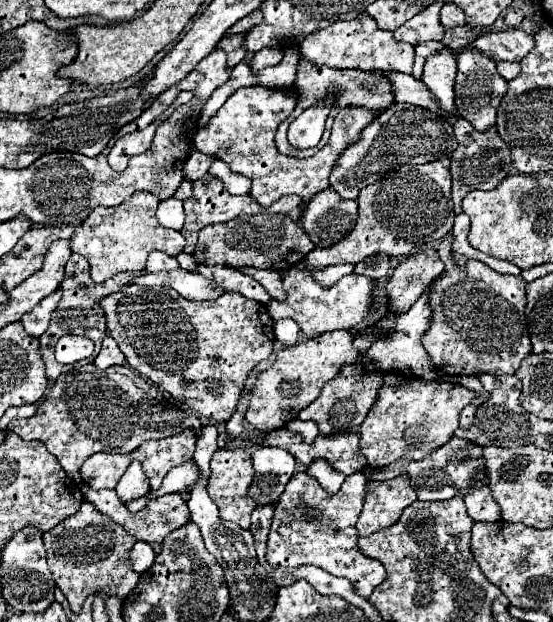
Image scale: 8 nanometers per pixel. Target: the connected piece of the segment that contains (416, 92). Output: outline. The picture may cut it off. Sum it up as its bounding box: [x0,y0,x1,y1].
[384,71,438,111]

